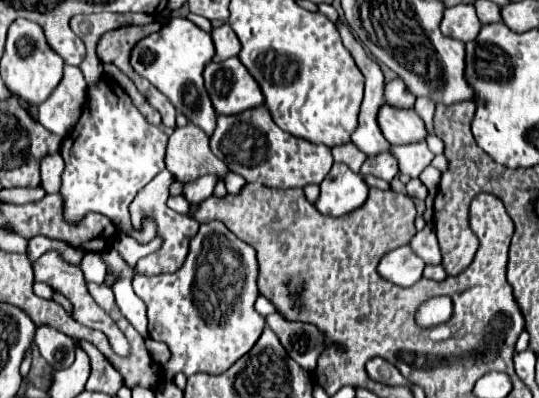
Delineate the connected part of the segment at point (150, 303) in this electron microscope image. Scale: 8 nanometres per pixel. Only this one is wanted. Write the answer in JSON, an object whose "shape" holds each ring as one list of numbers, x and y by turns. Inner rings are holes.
{"shape":[[209,221,199,227,199,233,189,243,189,253,181,269,169,275,147,277,135,271,133,291,145,301,149,317,149,335,169,347,171,359,167,361,167,371,171,375,183,373,191,377,193,373,223,373,237,359,241,359,263,333,265,317,261,317,253,303,259,297,257,291,257,259,255,249,241,239,237,239,221,221]]}

